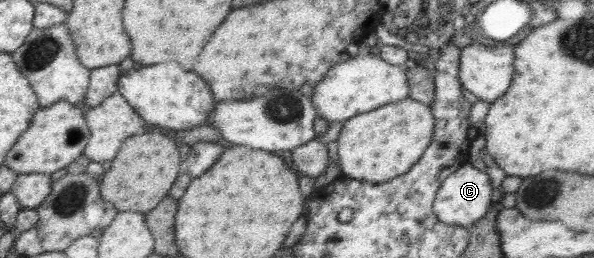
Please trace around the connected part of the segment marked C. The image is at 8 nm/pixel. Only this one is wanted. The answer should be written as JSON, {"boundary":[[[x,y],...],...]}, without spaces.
{"boundary":[[[470,162],[462,164],[452,172],[438,188],[433,203],[433,213],[445,224],[456,224],[470,229],[480,218],[483,218],[494,202],[494,188],[491,179],[485,172],[473,167]]]}

